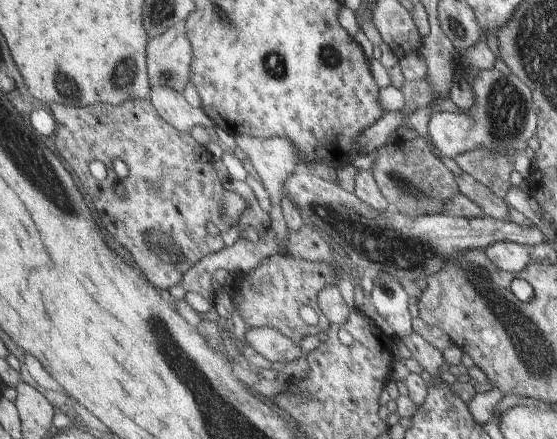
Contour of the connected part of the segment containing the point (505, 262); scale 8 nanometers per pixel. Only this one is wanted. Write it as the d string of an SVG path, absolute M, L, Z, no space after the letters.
M494 242L485 250L487 258L499 269L505 272L521 272L531 261L529 249L524 244L516 242Z

